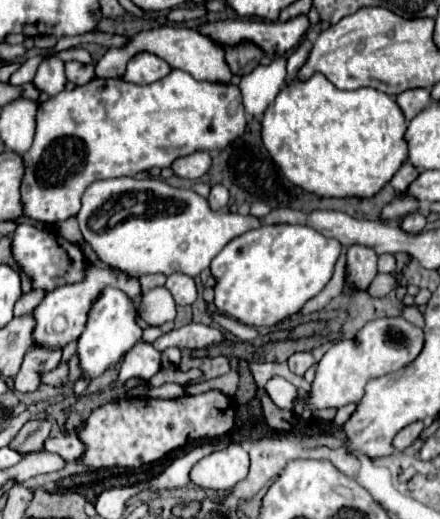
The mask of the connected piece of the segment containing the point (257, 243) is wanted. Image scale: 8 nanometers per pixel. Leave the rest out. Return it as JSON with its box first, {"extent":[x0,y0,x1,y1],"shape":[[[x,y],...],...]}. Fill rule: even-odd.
{"extent":[211,226,341,326],"shape":[[[261,226],[233,238],[211,262],[217,278],[215,306],[249,326],[275,326],[301,312],[307,300],[315,298],[333,276],[341,244],[335,238],[317,234],[311,226]]]}

